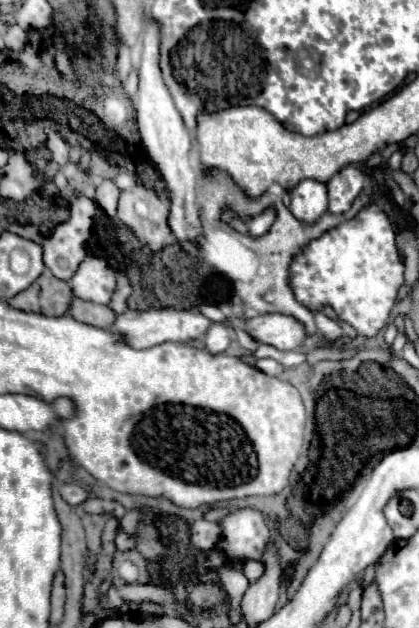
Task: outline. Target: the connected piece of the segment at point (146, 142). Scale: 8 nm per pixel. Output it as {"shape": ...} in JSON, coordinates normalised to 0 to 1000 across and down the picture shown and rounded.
{"shape":[[[351,32],[346,64],[341,64],[341,99],[337,99],[337,118],[332,118],[332,146],[317,159],[327,204],[337,213],[337,226],[351,239],[351,248],[370,264],[379,264],[379,277],[389,277],[389,290],[399,290],[399,315],[403,315],[403,344],[399,357],[408,363],[408,373],[422,379],[432,392],[442,389],[475,389],[484,376],[484,360],[475,347],[475,328],[470,328],[470,277],[456,268],[456,258],[446,252],[451,229],[456,229],[456,210],[442,204],[432,182],[422,178],[413,156],[389,134],[384,111],[379,111],[379,41],[370,32]]]}

